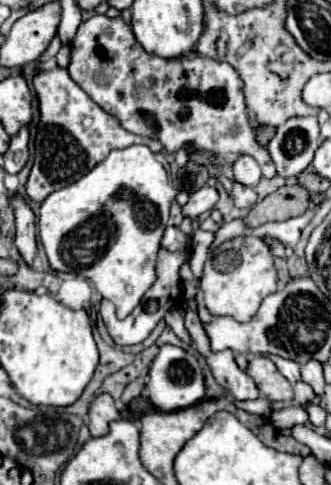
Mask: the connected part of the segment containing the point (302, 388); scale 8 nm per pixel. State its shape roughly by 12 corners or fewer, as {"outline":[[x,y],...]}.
{"outline":[[296,382],[294,402],[314,400],[314,390],[306,382]]}

